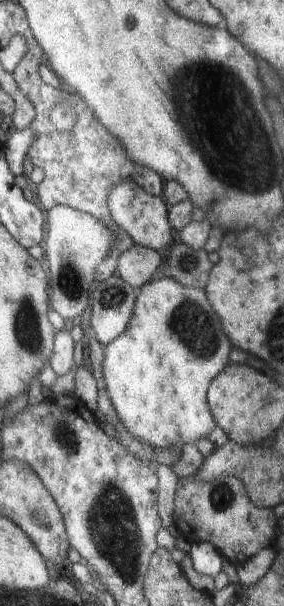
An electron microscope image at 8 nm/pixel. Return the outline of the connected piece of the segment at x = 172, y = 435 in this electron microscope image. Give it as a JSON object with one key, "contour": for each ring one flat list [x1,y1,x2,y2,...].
{"contour":[[173,278,151,280,141,286,136,299,137,312,129,332,107,345,103,360,103,375,111,403,121,423,139,442,154,448,171,448,194,444,215,430,215,420,207,406,207,388,211,380,225,368,229,358,229,340,221,328,203,290,180,284]]}

